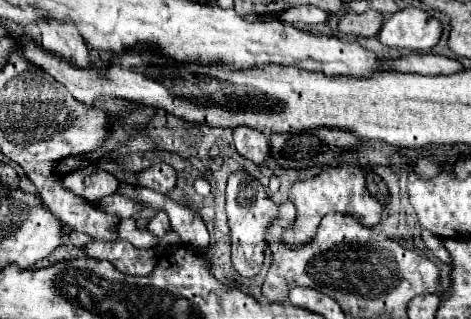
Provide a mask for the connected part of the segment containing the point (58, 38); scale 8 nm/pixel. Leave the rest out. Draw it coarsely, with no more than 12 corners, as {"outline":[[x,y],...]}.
{"outline":[[38,20],[42,46],[76,66],[90,64],[72,22]]}

